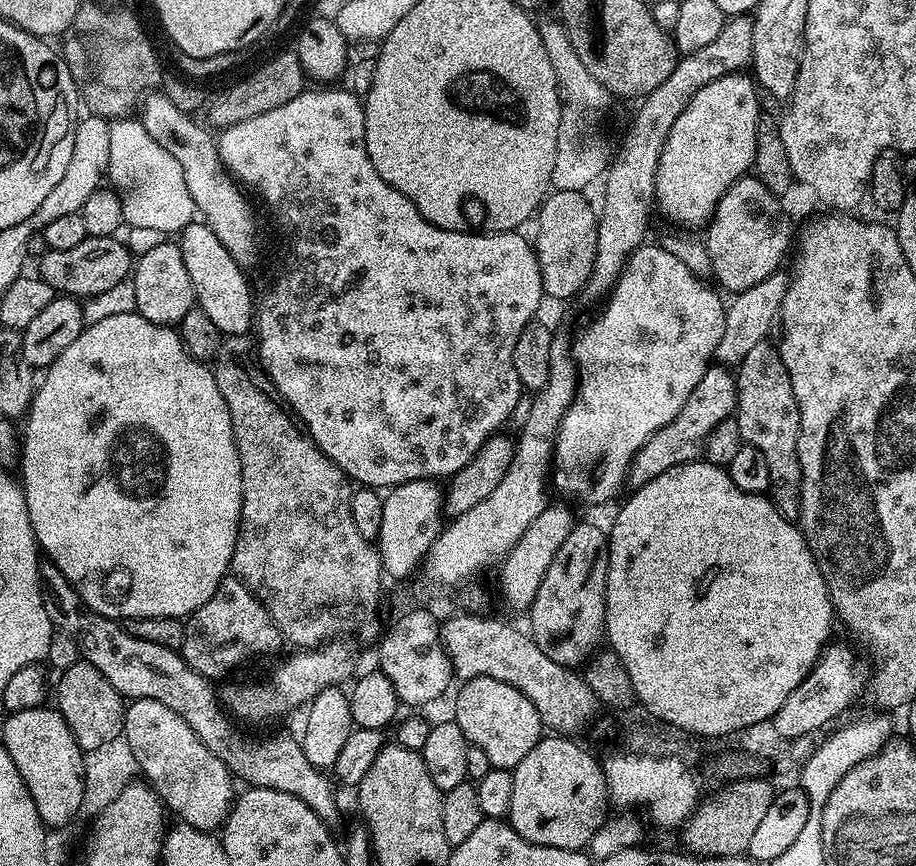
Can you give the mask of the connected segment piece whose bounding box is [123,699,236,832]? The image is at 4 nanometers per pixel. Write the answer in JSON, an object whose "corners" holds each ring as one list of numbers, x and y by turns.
{"corners":[[133,699,126,707,124,714,124,735,130,745,135,758,137,769,144,774,147,783,153,787,165,804,183,823,194,826,204,831,215,831,219,829,229,810,232,808,236,797,236,790,231,784,234,778,227,766,202,744,194,730,184,722,184,718,178,716,170,708,154,699]]}

